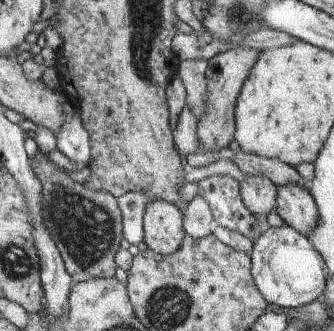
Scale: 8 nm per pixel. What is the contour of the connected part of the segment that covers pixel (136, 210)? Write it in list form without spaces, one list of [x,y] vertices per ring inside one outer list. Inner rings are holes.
[[[128,191],[118,197],[118,206],[121,208],[123,217],[123,238],[129,244],[137,245],[142,241],[142,216],[145,205],[153,201],[152,197],[143,193]]]

